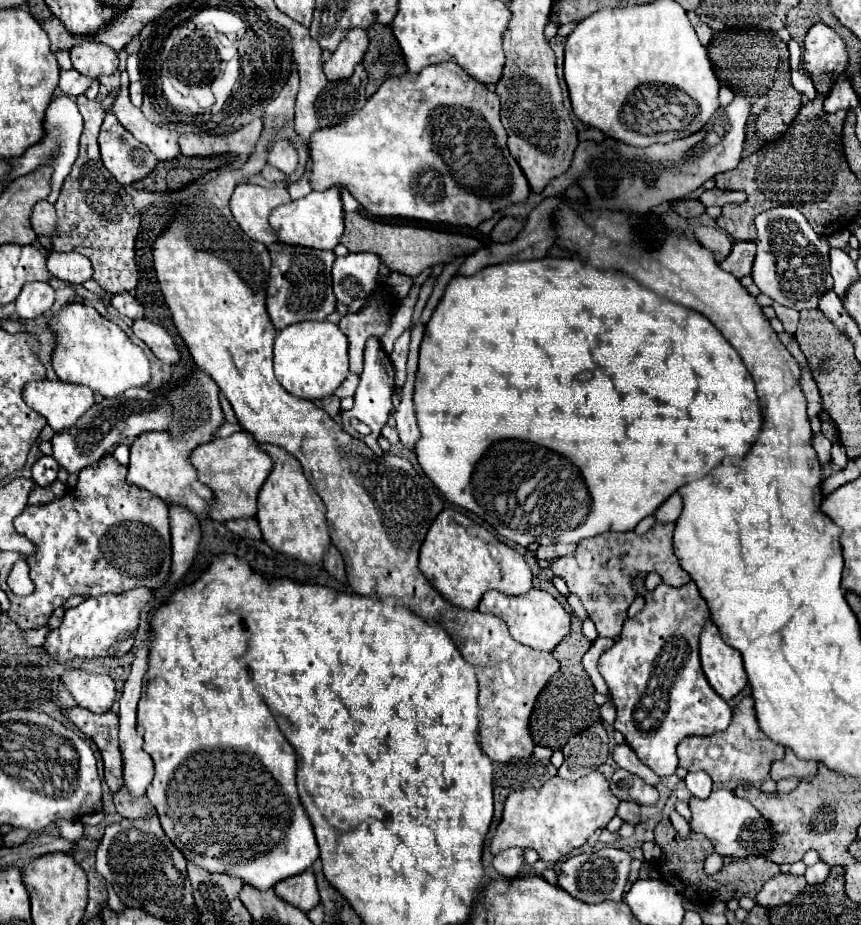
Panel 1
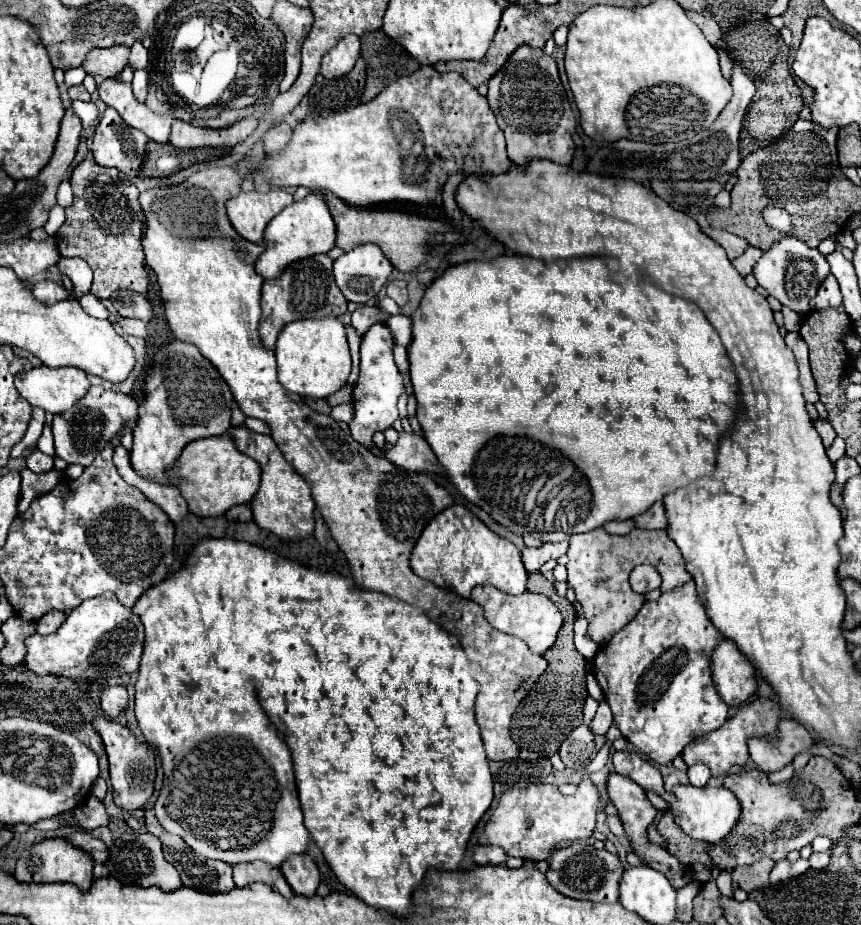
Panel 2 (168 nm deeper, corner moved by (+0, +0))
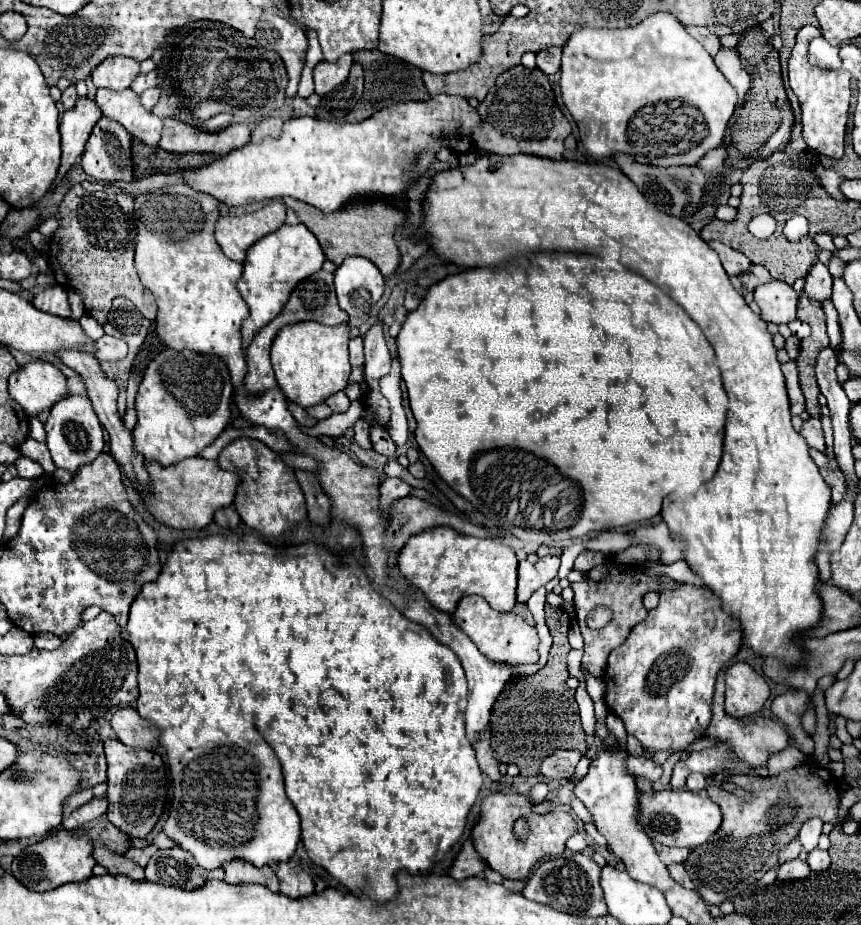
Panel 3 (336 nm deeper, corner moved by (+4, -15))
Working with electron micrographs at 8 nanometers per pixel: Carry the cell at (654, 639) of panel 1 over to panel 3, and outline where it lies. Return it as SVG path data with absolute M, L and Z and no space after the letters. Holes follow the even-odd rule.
M680 584L678 588L662 588L660 602L648 612L646 620L636 624L624 644L620 644L608 658L602 680L606 682L606 706L612 714L620 716L626 732L636 736L640 744L650 752L660 750L686 750L690 744L700 740L704 728L712 720L712 696L720 668L736 656L740 650L740 624L724 608L718 596L708 588Z

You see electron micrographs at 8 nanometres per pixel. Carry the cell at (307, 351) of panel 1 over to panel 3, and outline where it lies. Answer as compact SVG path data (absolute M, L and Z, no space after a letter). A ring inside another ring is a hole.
M302 320L298 324L286 324L278 330L272 342L272 366L280 390L290 402L302 408L322 404L328 396L348 386L350 362L348 362L348 322L340 326L324 326L314 320Z

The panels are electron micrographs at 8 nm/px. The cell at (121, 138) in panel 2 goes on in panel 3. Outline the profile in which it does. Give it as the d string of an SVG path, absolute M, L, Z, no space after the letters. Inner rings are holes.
M102 116L86 142L80 162L82 170L96 180L130 182L132 180L130 142L132 136L126 132L122 124Z

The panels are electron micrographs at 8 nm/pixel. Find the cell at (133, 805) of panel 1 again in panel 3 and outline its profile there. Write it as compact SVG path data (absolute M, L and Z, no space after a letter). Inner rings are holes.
M176 846L170 850L158 850L150 858L146 866L146 880L192 890L202 886L206 880L224 880L224 870L204 870L196 864L194 856Z

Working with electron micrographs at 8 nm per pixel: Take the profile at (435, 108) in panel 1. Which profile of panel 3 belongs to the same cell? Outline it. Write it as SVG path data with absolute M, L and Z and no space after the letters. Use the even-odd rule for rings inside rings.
M448 94L432 96L426 102L402 102L396 106L388 106L358 124L326 122L310 116L290 118L288 122L284 122L282 134L278 138L266 138L260 144L248 142L246 146L220 156L212 164L184 170L182 180L188 186L192 184L194 190L210 194L212 198L228 206L242 206L250 202L290 196L300 202L312 204L322 212L336 212L336 208L342 208L354 196L390 196L410 188L414 178L424 174L428 166L436 162L436 150L440 146L448 146L456 152L472 150L474 142L470 138L470 132L476 124L480 124L480 116L476 116L476 110L468 104L468 100Z

